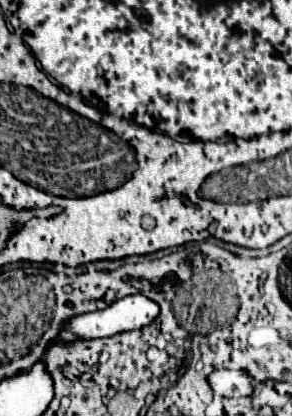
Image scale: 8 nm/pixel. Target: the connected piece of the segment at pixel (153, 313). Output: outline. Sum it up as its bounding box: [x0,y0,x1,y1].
[50,293,158,345]

